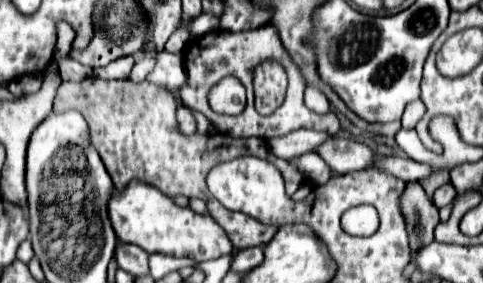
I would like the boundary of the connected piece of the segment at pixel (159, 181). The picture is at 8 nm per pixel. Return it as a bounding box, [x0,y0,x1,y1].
[54,75,276,249]

